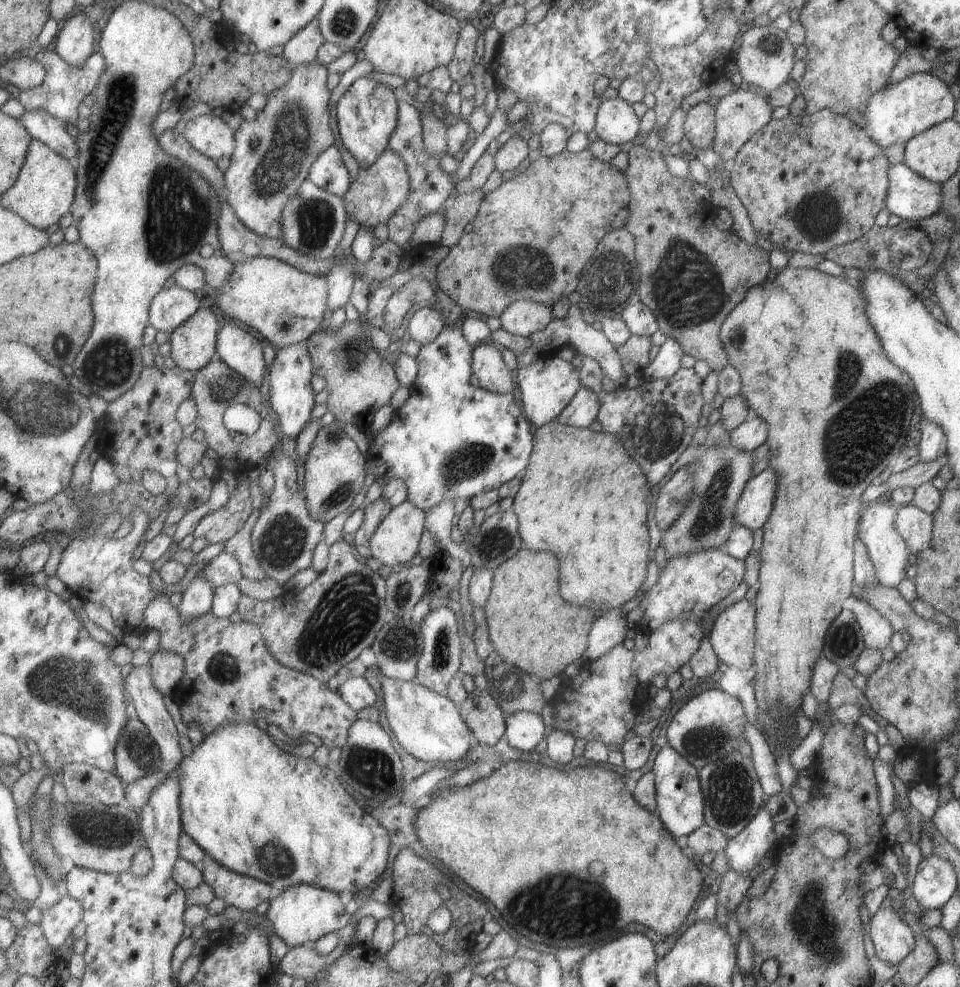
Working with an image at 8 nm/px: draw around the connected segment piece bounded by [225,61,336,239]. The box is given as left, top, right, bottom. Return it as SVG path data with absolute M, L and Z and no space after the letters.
M320 61L306 66L298 66L293 78L284 88L276 90L268 97L267 105L256 114L256 120L243 120L237 130L238 146L232 157L232 166L225 172L230 204L238 216L258 234L283 239L285 232L284 212L294 195L311 178L311 170L319 156L336 144L336 134L332 130L330 104L333 90L328 86L330 70Z

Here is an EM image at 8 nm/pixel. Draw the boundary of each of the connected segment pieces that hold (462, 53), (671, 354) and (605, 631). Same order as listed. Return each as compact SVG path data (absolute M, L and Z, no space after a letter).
M478 20L468 22L468 26L464 28L464 32L462 32L462 36L460 36L457 55L449 64L450 72L456 84L462 82L470 72L473 72L476 66L476 56L479 54L478 40L480 40L480 36L482 36L483 29L484 22Z
M667 337L658 350L656 359L645 369L642 378L645 380L671 378L681 368L681 360L684 354L680 343L675 338Z
M621 608L599 615L593 623L589 651L586 652L583 660L596 661L598 658L608 655L610 650L627 638L626 628L628 628L627 620L622 618Z

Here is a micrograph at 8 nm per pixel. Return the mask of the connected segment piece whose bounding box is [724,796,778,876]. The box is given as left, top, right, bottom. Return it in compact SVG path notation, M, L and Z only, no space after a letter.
M768 796L758 812L758 815L738 834L729 839L725 848L728 864L740 876L746 876L760 864L766 853L776 846L778 838L775 834L775 824L772 822L771 807L766 805Z

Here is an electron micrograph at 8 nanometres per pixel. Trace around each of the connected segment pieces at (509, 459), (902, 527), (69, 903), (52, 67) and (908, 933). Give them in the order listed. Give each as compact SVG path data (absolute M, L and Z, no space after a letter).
M447 325L438 340L422 348L419 356L420 374L416 384L411 387L412 398L406 406L395 409L388 427L371 440L370 474L385 485L396 478L404 480L409 486L409 499L426 511L442 504L444 500L472 500L486 491L502 488L527 471L537 447L534 423L526 417L514 394L494 393L470 384L475 375L475 350L476 346L466 338L463 327Z
M913 503L897 507L895 528L906 542L911 554L918 555L932 541L933 514L926 513Z
M72 895L62 896L62 898L62 902L56 908L43 911L41 920L48 942L56 951L66 946L66 942L72 938L74 930L84 919L84 906L80 900L76 900Z
M54 46L38 52L36 57L48 68L48 78L43 85L22 91L19 100L27 110L34 110L34 108L40 110L42 108L42 110L48 110L50 114L54 114L56 118L76 125L76 122L81 119L80 106L84 104L86 96L93 94L100 86L100 80L108 70L108 60L106 60L104 53L101 50L95 52L86 62L86 66L70 64Z
M889 906L880 908L871 916L868 937L870 950L874 950L877 958L887 964L898 966L916 948L916 935Z

